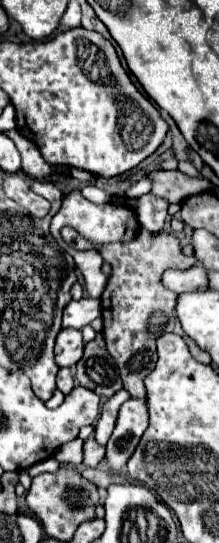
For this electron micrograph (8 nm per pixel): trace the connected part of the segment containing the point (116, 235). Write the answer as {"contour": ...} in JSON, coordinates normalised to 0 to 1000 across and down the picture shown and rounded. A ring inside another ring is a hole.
{"contour":[[[333,352],[315,359],[297,359],[288,366],[288,378],[279,378],[279,389],[242,400],[233,407],[233,433],[242,440],[279,451],[279,433],[269,433],[269,422],[288,414],[324,414],[333,422],[352,422],[388,440],[406,440],[416,448],[434,451],[461,451],[461,448],[571,448],[571,444],[598,444],[616,440],[626,425],[635,425],[635,411],[626,411],[626,400],[543,400],[543,396],[616,396],[589,381],[543,381],[543,378],[507,378],[507,374],[479,374],[479,378],[434,378],[416,370],[397,370],[361,352]],[[434,396],[479,396],[479,400],[434,400]]]}

